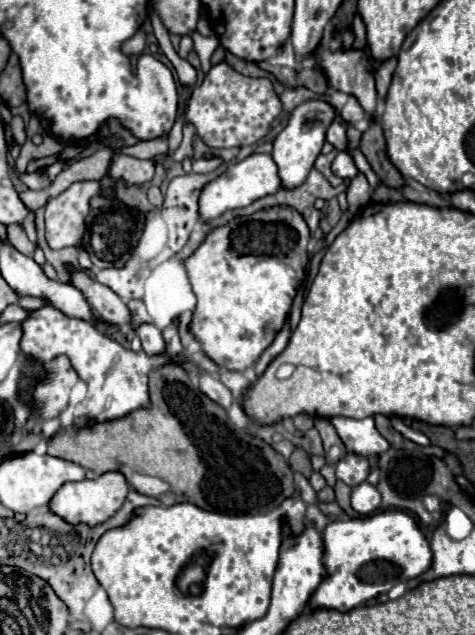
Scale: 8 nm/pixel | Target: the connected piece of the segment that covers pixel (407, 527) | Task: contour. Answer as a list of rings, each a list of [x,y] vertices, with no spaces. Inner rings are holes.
[[[400,510],[376,512],[356,520],[330,522],[322,532],[322,564],[326,576],[310,596],[310,610],[328,608],[350,612],[360,602],[388,592],[400,578],[416,578],[432,564],[430,544],[416,520]]]

